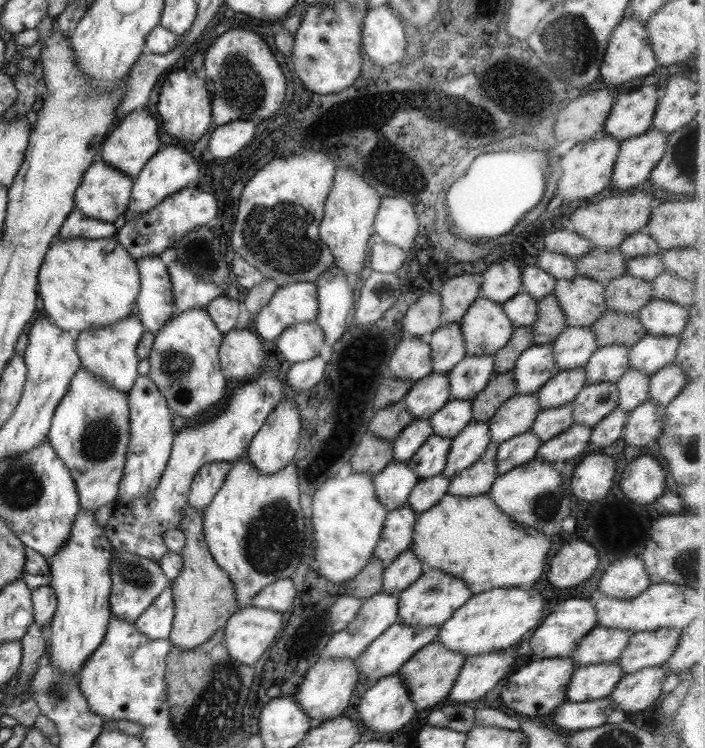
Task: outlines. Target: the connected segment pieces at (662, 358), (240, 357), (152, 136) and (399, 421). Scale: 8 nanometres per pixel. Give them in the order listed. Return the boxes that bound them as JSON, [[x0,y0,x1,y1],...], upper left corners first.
[[628,335,678,377],[218,328,262,381],[100,108,158,179],[366,401,413,440]]

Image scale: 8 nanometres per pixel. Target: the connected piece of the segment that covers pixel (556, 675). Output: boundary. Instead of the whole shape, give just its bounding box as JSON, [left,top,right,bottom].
[499,658,575,719]

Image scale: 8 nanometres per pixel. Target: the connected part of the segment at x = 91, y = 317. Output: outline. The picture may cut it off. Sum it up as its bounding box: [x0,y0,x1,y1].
[37,236,139,335]

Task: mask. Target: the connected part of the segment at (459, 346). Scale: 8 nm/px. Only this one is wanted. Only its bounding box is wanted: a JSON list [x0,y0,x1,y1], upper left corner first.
[429,323,465,375]

